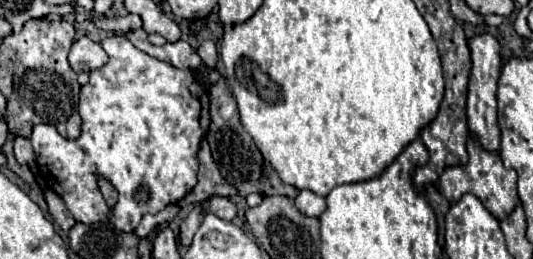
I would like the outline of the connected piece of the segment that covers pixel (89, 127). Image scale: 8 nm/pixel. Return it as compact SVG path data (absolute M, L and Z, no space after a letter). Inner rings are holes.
M110 35L100 43L108 53L108 63L98 71L90 73L90 83L80 91L80 117L82 135L74 141L60 137L52 125L36 125L32 129L32 147L36 163L48 187L58 193L66 209L80 223L112 221L120 231L134 231L146 213L158 213L170 203L178 203L196 183L198 171L198 147L210 125L208 93L194 79L190 69L180 71L166 61L158 61L144 51L136 49L124 35ZM96 175L102 175L118 189L118 203L108 211L106 201L98 189Z

